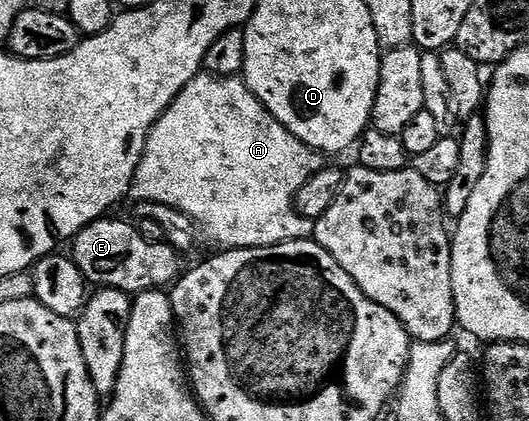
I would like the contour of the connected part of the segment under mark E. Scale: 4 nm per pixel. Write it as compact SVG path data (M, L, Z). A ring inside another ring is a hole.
M112 218L94 220L71 240L70 258L78 265L89 284L100 289L113 287L133 297L144 291L158 291L175 284L182 274L181 252L165 242L146 241L146 237L142 237L142 233L138 233L131 222L123 223L120 219Z

